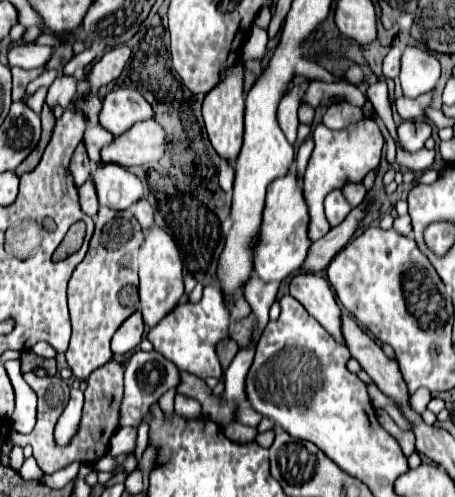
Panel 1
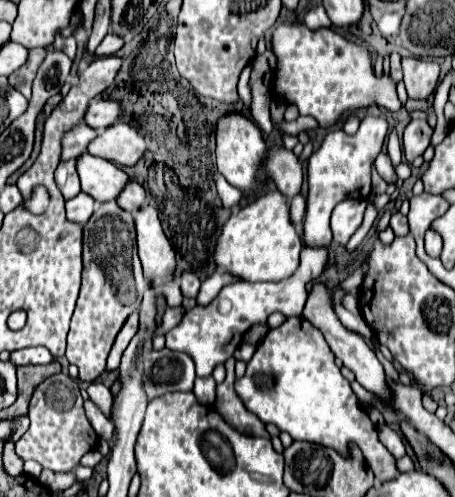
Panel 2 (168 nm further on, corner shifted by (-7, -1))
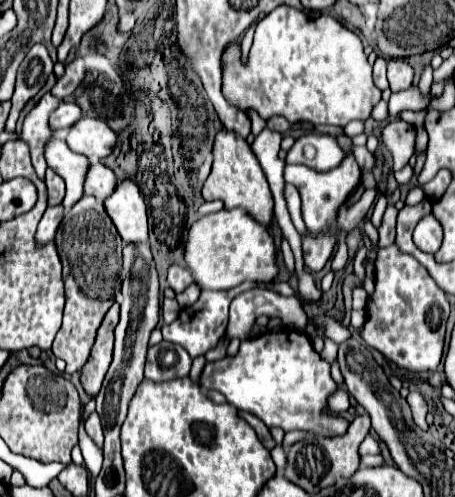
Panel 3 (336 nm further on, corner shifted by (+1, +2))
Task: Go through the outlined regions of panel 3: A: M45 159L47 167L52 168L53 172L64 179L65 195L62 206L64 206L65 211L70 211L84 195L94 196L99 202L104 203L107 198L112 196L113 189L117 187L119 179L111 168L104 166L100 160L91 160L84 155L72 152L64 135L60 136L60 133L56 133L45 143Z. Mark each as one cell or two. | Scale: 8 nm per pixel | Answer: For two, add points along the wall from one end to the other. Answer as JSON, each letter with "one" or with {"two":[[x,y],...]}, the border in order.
{"A":{"two":[[92,160],[84,176],[84,194]]}}

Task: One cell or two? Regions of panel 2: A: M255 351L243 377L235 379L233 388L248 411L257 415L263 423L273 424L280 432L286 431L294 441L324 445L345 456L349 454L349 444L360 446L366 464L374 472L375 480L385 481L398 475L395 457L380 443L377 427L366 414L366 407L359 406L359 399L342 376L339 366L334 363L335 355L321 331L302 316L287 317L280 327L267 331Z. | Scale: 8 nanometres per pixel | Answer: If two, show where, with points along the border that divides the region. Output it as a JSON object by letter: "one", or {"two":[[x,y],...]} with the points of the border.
{"A":"one"}

